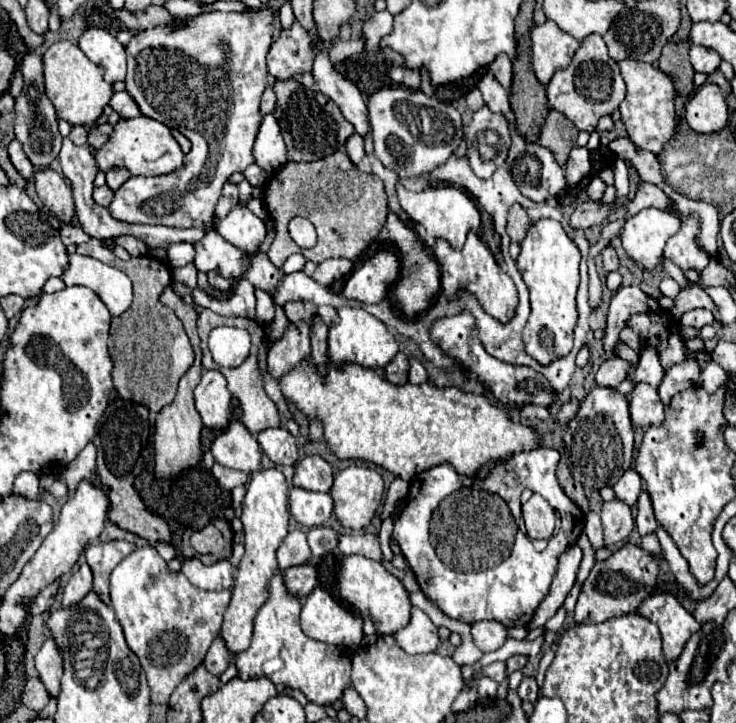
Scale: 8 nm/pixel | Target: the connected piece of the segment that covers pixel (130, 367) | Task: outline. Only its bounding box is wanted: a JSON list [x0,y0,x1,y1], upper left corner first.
[77,239,195,413]

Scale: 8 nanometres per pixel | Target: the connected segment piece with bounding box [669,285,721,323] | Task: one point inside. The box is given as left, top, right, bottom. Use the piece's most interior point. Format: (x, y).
(691, 297)

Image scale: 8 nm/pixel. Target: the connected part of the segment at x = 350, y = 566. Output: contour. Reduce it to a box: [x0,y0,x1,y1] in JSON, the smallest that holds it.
[337,555,411,635]

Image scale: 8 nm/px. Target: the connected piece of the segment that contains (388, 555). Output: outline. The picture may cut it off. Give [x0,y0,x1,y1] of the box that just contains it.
[379,513,397,561]

